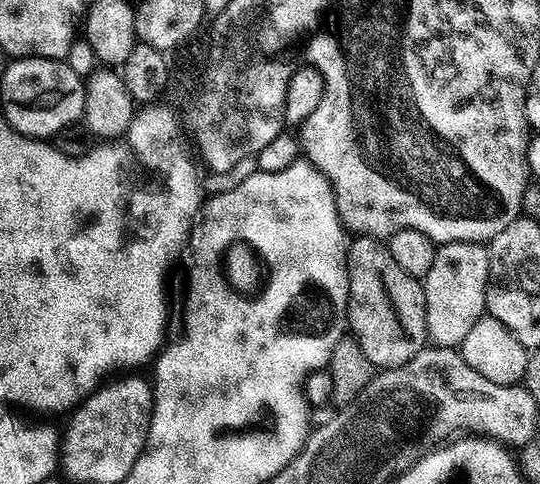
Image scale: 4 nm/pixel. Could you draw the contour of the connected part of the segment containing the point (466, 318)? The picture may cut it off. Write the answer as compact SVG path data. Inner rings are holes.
M445 242L436 249L433 264L422 278L428 339L436 346L458 347L487 308L489 250L482 242Z

